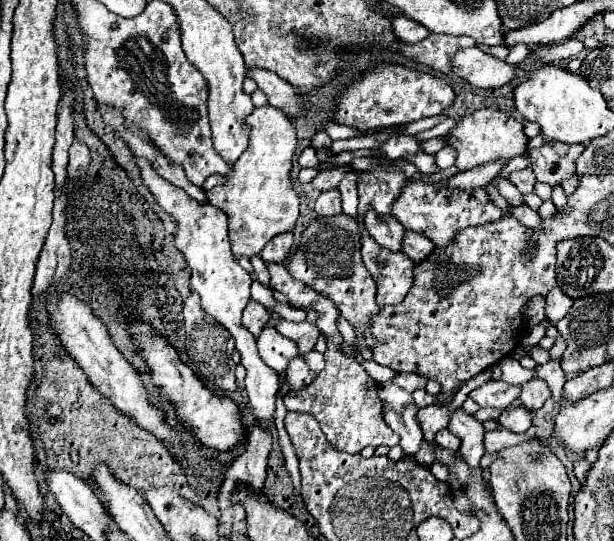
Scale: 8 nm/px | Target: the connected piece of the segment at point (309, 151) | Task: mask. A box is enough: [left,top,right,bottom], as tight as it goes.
[298,147,319,168]

